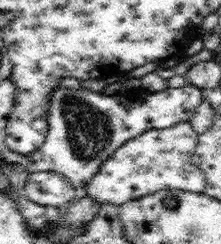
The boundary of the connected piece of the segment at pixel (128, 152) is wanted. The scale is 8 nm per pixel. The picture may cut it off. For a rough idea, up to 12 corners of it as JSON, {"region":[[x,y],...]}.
{"region":[[190,121],[151,129],[83,189],[104,204],[203,192]]}

